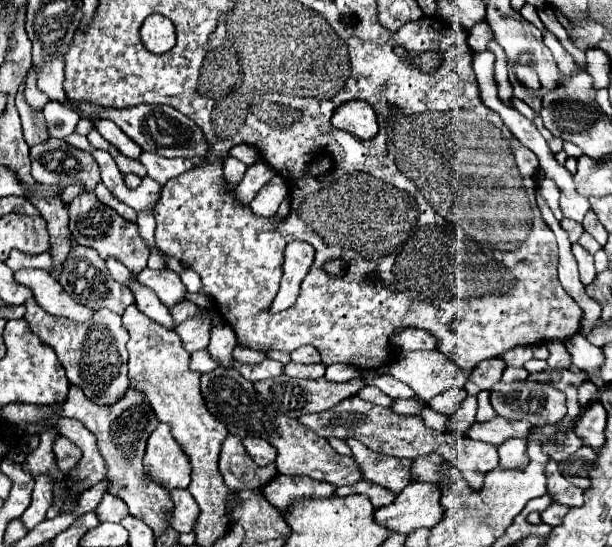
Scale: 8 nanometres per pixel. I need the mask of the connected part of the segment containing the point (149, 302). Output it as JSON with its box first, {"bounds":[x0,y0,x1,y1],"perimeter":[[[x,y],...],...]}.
{"bounds":[130,283,174,331],"perimeter":[[[130,283],[130,289],[132,289],[134,297],[136,297],[136,307],[138,307],[144,315],[148,315],[150,319],[158,321],[158,325],[168,327],[170,331],[174,329],[174,317],[170,315],[170,311],[168,311],[166,307],[162,307],[160,299],[158,299],[148,287],[140,287],[140,285],[136,285],[136,283]]]}

